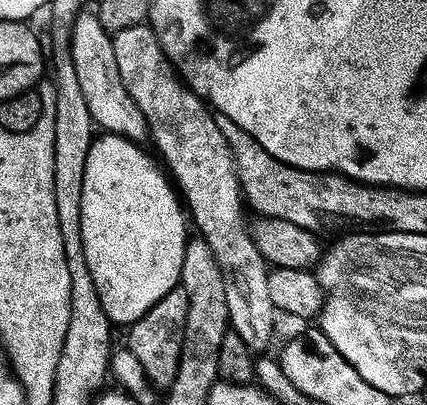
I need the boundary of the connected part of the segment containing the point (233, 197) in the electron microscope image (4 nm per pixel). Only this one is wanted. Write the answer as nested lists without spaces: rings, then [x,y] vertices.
[[[142,24],[123,28],[118,34],[112,35],[112,39],[115,48],[115,64],[119,64],[119,76],[123,88],[127,88],[127,92],[135,100],[139,112],[143,112],[143,120],[149,129],[148,137],[151,142],[153,138],[154,144],[162,154],[160,157],[163,162],[163,157],[165,157],[166,163],[164,162],[164,165],[171,166],[169,170],[172,179],[183,195],[184,203],[191,215],[192,225],[194,222],[201,229],[198,230],[200,237],[205,239],[205,243],[209,245],[219,264],[227,292],[227,312],[231,329],[237,333],[239,340],[243,340],[243,344],[247,344],[249,350],[254,352],[268,351],[265,349],[268,348],[269,341],[273,338],[273,317],[275,317],[271,295],[267,289],[267,276],[270,267],[259,252],[259,248],[255,248],[255,240],[247,225],[247,218],[245,222],[245,214],[241,211],[243,195],[241,181],[237,179],[237,165],[233,159],[233,150],[227,144],[223,132],[219,132],[219,124],[214,111],[190,86],[185,85],[181,75],[174,70],[173,63],[163,52],[152,26]]]

